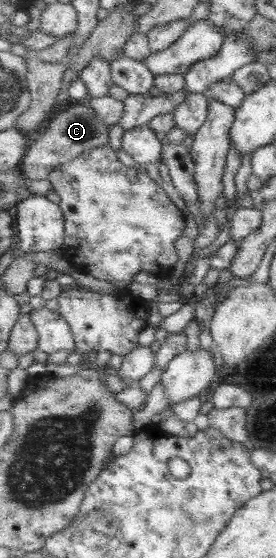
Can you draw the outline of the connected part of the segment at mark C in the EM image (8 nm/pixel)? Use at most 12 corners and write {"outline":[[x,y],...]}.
{"outline":[[76,104],[33,136],[21,168],[50,181],[57,168],[109,145],[110,126]]}

